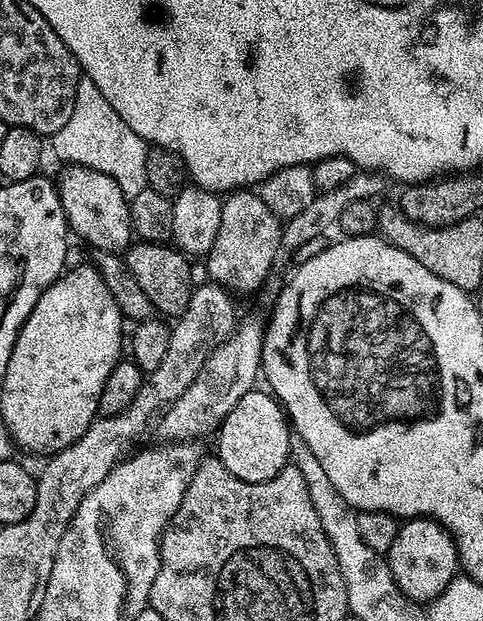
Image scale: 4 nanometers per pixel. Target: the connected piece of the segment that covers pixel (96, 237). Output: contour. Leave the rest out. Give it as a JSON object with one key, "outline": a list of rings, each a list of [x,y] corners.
{"outline":[[[69,163],[58,179],[62,210],[68,219],[69,229],[81,236],[83,243],[96,252],[127,253],[134,240],[130,218],[129,197],[124,195],[114,178],[98,170]]]}

